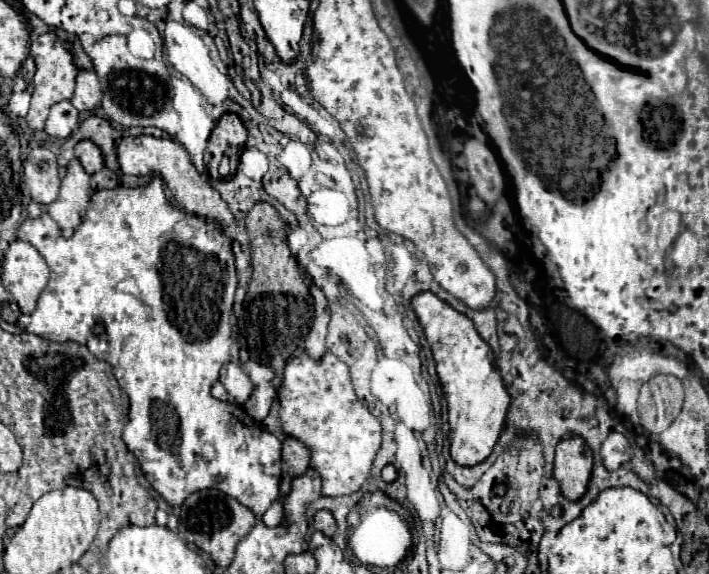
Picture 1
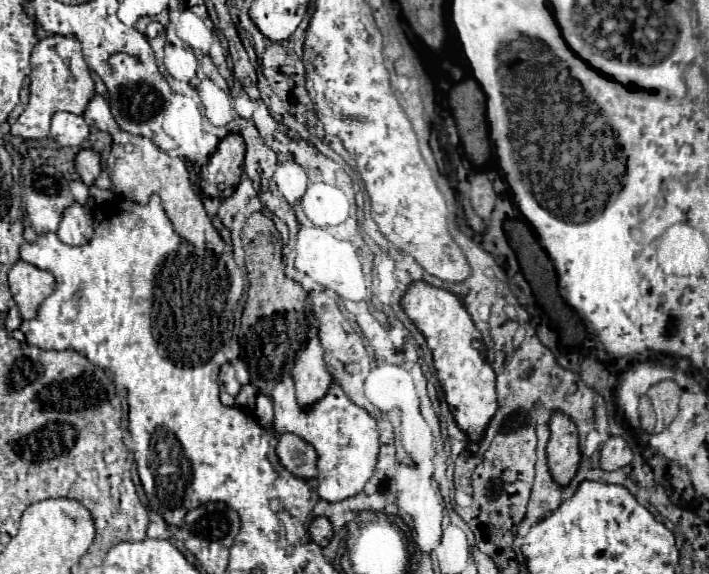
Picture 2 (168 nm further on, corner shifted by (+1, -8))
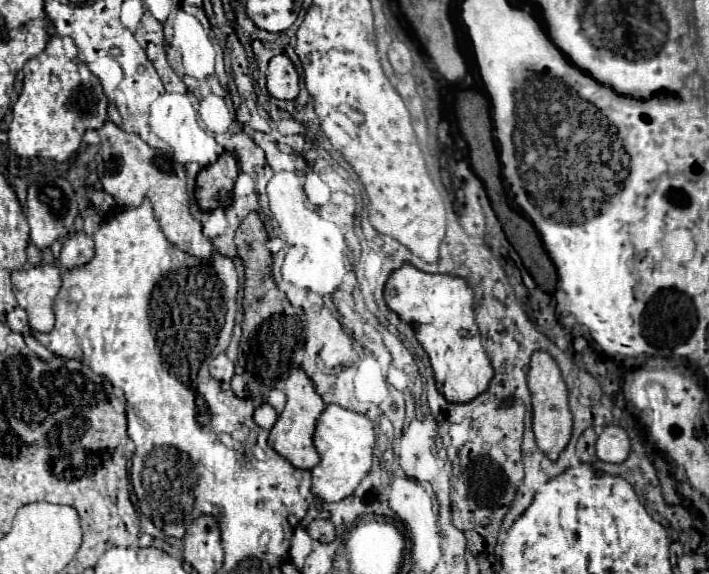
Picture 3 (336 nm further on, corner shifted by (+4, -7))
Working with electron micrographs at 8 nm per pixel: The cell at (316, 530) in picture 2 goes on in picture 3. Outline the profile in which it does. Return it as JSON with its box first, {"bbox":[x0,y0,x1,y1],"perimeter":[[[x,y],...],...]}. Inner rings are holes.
{"bbox":[307,519,335,543],"perimeter":[[[315,519],[309,523],[307,533],[311,535],[311,539],[321,541],[321,543],[331,543],[335,539],[335,527],[331,521],[327,519]]]}

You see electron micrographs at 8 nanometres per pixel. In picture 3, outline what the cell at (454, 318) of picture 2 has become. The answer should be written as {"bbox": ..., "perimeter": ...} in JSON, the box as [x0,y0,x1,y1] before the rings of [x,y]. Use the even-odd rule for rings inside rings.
{"bbox":[385,265,493,403],"perimeter":[[[403,265],[393,271],[385,285],[385,301],[391,311],[395,311],[401,321],[409,323],[429,355],[437,389],[451,403],[471,403],[477,395],[489,389],[493,379],[491,361],[481,345],[481,335],[475,325],[473,313],[473,291],[461,277],[451,275],[431,275],[415,269],[413,265]],[[461,331],[473,333],[471,339],[461,337]]]}

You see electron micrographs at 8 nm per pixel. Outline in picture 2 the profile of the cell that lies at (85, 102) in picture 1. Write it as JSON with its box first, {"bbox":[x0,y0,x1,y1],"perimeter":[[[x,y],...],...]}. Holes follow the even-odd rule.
{"bbox":[84,94,224,254],"perimeter":[[[96,94],[90,100],[90,104],[84,112],[84,120],[86,120],[86,124],[112,134],[112,156],[116,156],[116,162],[112,166],[108,166],[108,172],[110,172],[114,192],[118,196],[124,196],[126,200],[132,200],[138,204],[146,204],[146,200],[158,192],[162,206],[170,218],[174,230],[178,232],[178,236],[182,236],[186,242],[194,244],[196,248],[208,248],[208,250],[214,250],[216,254],[220,254],[224,250],[224,242],[222,242],[220,234],[212,226],[200,198],[196,196],[196,192],[192,188],[190,174],[188,174],[186,162],[182,158],[176,158],[176,156],[170,156],[166,152],[158,150],[148,138],[130,136],[126,132],[120,132],[120,128],[116,124],[110,128],[110,122],[116,122],[116,120],[114,120],[104,96],[100,96],[100,94]]]}

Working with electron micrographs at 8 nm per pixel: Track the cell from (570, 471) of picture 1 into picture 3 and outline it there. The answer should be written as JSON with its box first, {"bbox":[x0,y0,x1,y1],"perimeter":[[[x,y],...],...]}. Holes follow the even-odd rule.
{"bbox":[527,351,571,461],"perimeter":[[[535,351],[531,357],[531,369],[527,375],[527,383],[533,397],[533,433],[537,439],[537,447],[551,459],[557,461],[561,451],[567,447],[571,439],[571,413],[567,405],[567,387],[561,379],[561,371],[557,363],[545,351]]]}

